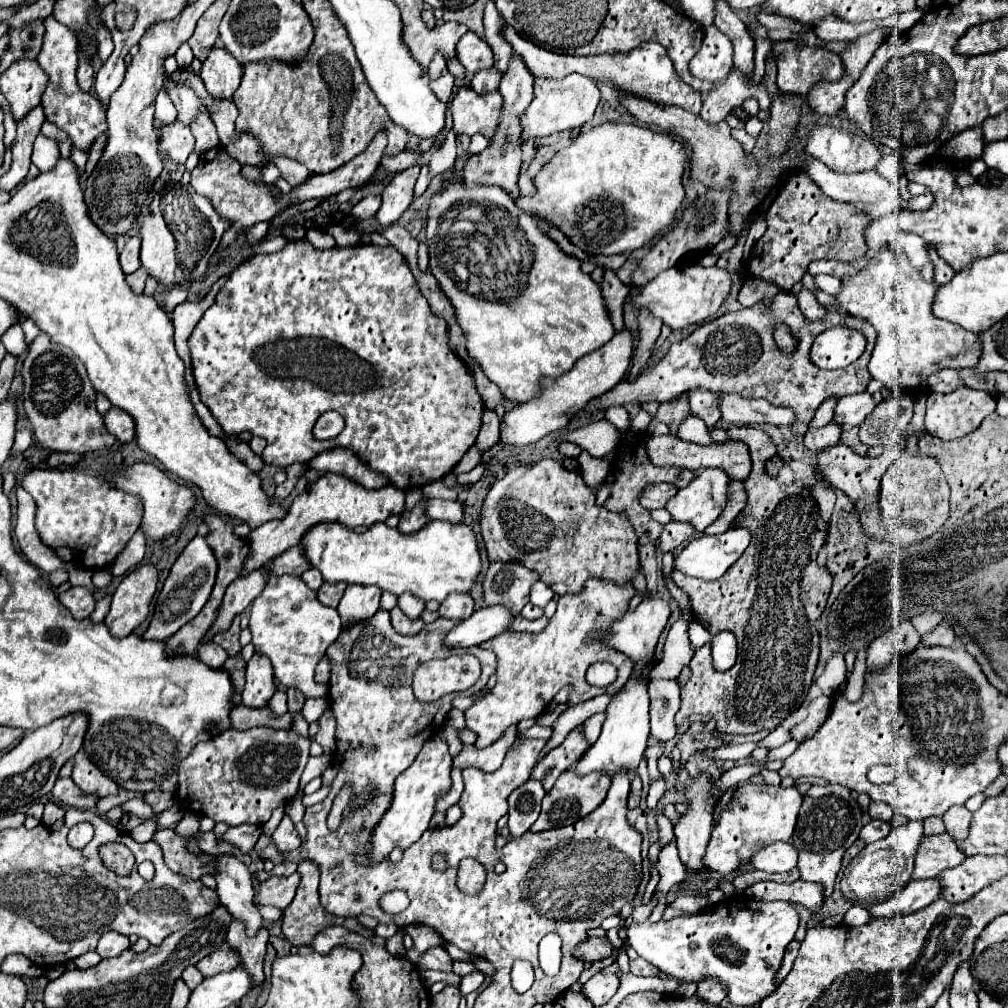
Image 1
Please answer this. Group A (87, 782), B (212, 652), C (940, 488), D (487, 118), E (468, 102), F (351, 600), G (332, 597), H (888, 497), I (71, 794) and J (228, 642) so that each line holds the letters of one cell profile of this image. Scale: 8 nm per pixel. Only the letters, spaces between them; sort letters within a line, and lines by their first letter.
A
B
C H
D E
F
G
I
J

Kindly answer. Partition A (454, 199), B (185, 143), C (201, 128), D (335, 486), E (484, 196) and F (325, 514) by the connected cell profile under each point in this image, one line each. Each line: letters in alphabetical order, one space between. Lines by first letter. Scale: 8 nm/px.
A E
B
C
D F

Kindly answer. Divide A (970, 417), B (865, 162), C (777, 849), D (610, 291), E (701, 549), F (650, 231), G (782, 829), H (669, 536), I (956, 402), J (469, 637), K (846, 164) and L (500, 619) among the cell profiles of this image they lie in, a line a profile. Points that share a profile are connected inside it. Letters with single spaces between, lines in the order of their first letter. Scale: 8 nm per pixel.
A I
B K
C
D
E
F
G
H
J L

